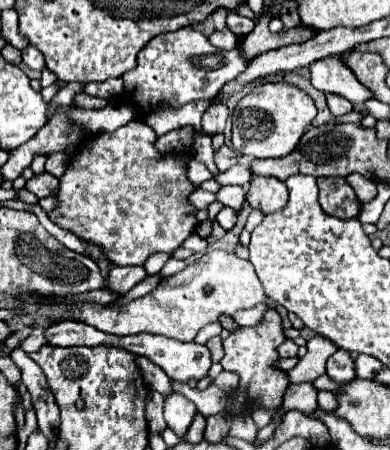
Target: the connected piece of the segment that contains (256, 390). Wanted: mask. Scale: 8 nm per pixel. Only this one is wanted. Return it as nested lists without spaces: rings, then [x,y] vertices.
[[[267,309],[261,323],[257,323],[255,327],[241,327],[229,333],[229,337],[223,341],[223,351],[225,351],[225,357],[221,359],[223,369],[237,373],[241,377],[239,385],[249,391],[249,401],[259,399],[263,409],[273,409],[281,405],[283,391],[289,385],[285,373],[273,367],[275,361],[279,359],[277,347],[281,345],[281,341],[285,341],[285,333],[283,333],[281,317],[275,309]]]

